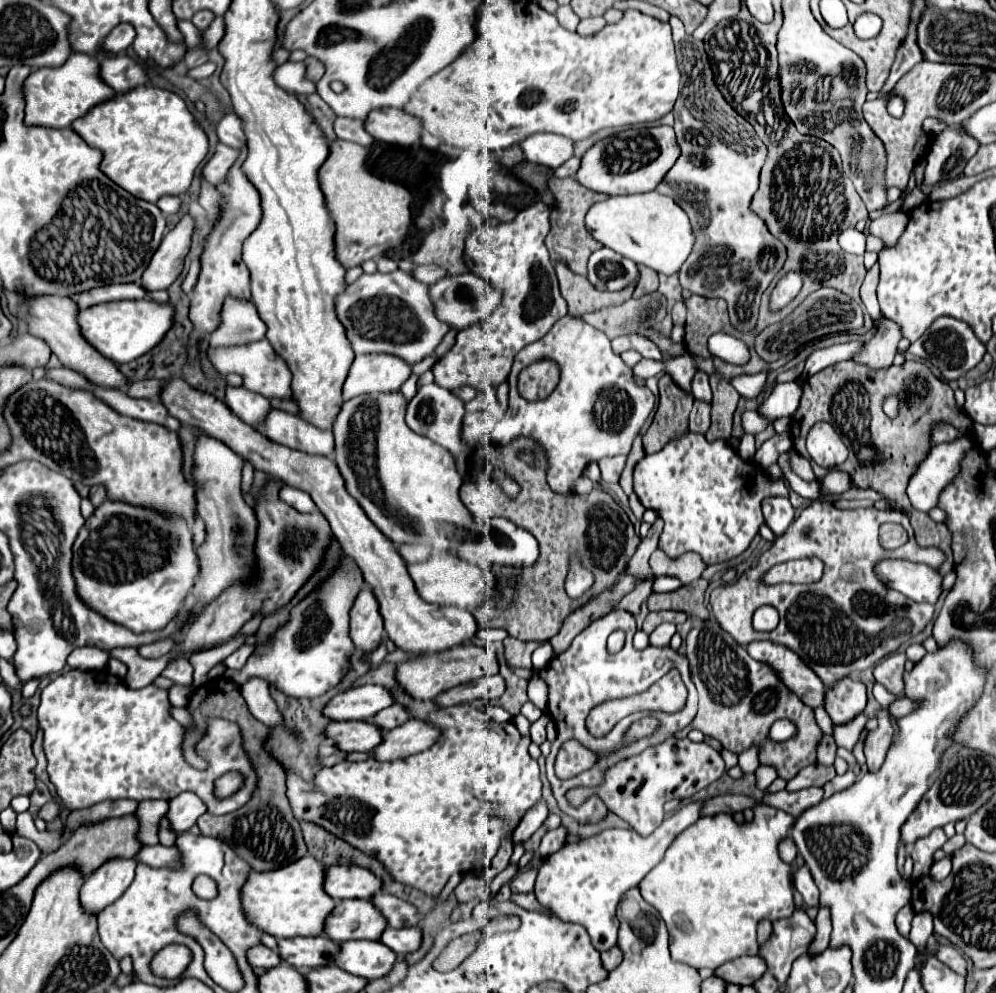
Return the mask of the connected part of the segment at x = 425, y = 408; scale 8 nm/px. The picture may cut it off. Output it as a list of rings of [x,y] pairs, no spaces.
[[[435,383],[419,387],[417,393],[415,393],[415,397],[407,405],[407,425],[415,433],[419,433],[423,437],[429,437],[431,441],[435,441],[441,447],[445,447],[447,451],[451,451],[453,457],[455,457],[455,461],[457,461],[459,471],[465,475],[465,463],[467,463],[469,447],[461,439],[461,421],[463,421],[463,415],[465,415],[463,401],[455,393],[443,389],[443,387],[435,385]]]

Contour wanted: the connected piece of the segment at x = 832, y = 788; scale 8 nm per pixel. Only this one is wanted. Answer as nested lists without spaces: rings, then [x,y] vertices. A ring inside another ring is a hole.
[[[847,771],[845,775],[835,777],[835,779],[831,779],[831,781],[827,781],[827,783],[823,785],[825,797],[831,797],[833,793],[837,793],[837,791],[841,791],[841,789],[847,789],[855,779],[857,779],[857,777],[855,777],[855,773],[853,773],[853,771]]]

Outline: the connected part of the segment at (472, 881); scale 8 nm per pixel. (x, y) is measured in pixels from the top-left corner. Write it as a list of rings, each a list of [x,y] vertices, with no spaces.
[[[465,875],[463,881],[455,887],[455,897],[459,903],[467,903],[471,899],[481,899],[489,893],[489,883],[475,875]]]

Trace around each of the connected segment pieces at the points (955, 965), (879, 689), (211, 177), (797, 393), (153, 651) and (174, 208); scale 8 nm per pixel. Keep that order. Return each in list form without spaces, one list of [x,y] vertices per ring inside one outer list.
[[[941,945],[939,949],[937,949],[937,959],[941,961],[941,963],[945,963],[947,967],[951,967],[955,973],[959,973],[959,975],[965,975],[967,973],[967,965],[965,965],[965,959],[963,959],[963,955],[957,951],[957,949],[953,949],[953,947],[949,947],[949,945]]]
[[[875,683],[875,687],[873,687],[873,695],[875,695],[875,699],[879,701],[879,705],[883,707],[883,709],[887,709],[889,707],[889,703],[893,703],[897,697],[895,695],[891,695],[883,685],[879,685],[879,683]]]
[[[217,143],[215,153],[203,165],[203,179],[209,181],[211,185],[219,185],[219,181],[227,175],[227,169],[235,163],[235,157],[237,157],[237,149]]]
[[[777,383],[767,399],[761,401],[757,407],[757,413],[763,415],[769,423],[773,423],[779,417],[791,417],[801,399],[801,387],[797,383]]]
[[[157,641],[157,643],[151,643],[151,645],[143,645],[137,651],[143,659],[155,659],[155,657],[165,655],[171,647],[173,647],[173,641]]]
[[[165,195],[165,197],[161,197],[155,205],[161,209],[161,213],[163,213],[163,215],[173,215],[173,213],[177,213],[177,211],[179,211],[181,201],[179,201],[179,197]]]

